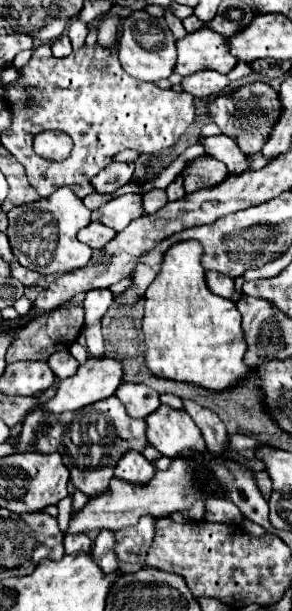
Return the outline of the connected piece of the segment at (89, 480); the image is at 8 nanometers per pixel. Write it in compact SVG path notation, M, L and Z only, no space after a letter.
M117 397L103 399L99 403L81 407L77 411L61 413L59 417L45 415L47 421L33 443L33 451L39 453L59 453L63 457L63 465L71 473L71 483L75 489L83 491L89 499L107 493L109 481L117 467L117 461L127 451L139 451L149 445L147 441L147 421L133 419L127 415L125 407Z

